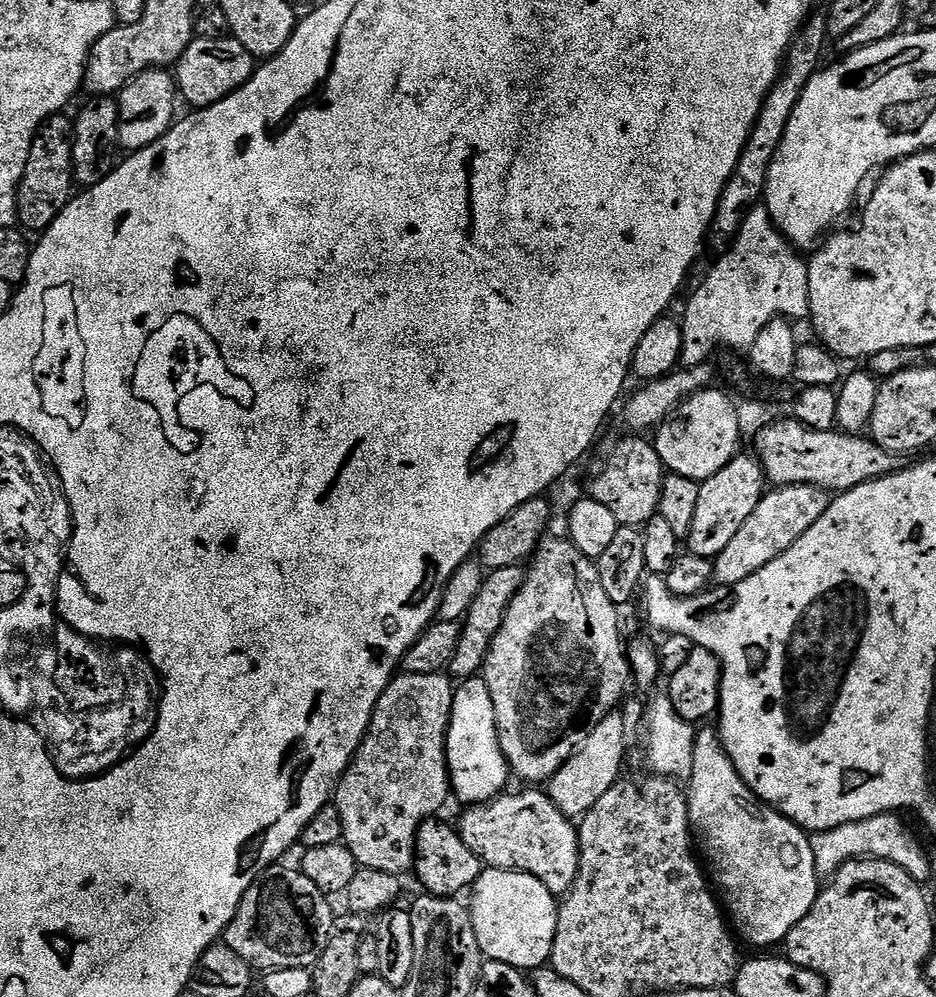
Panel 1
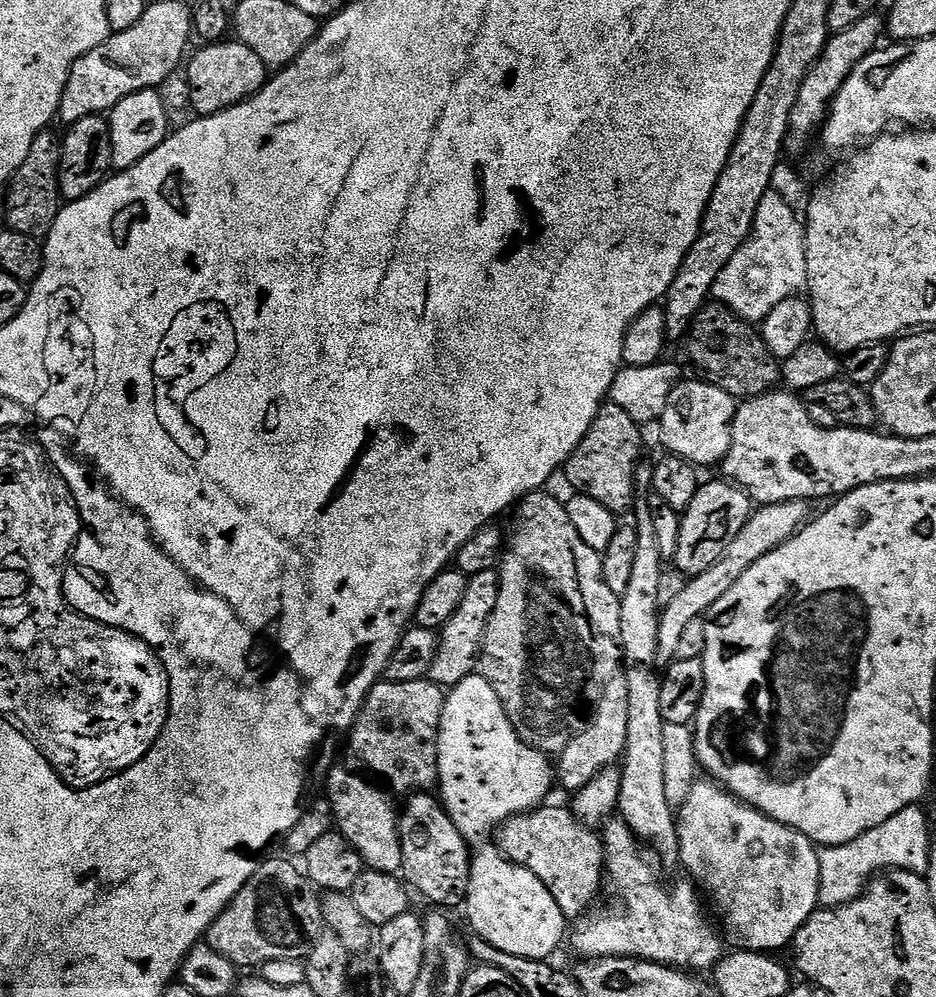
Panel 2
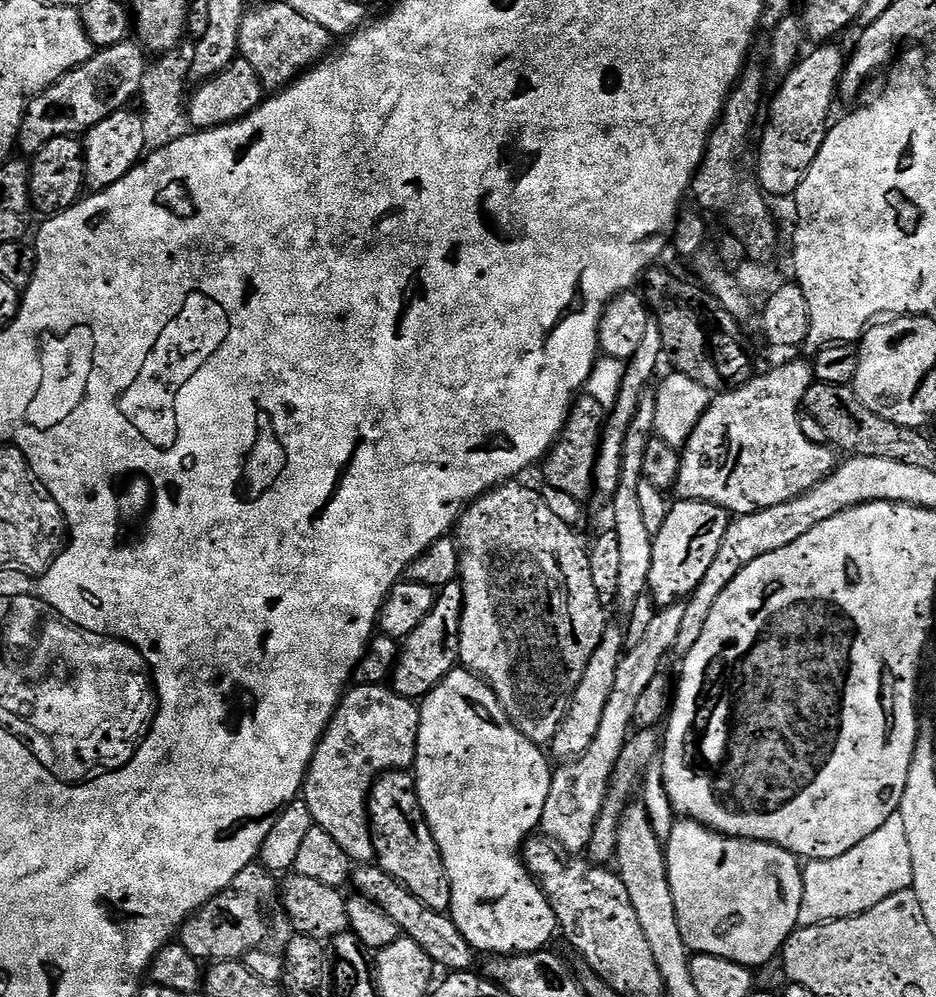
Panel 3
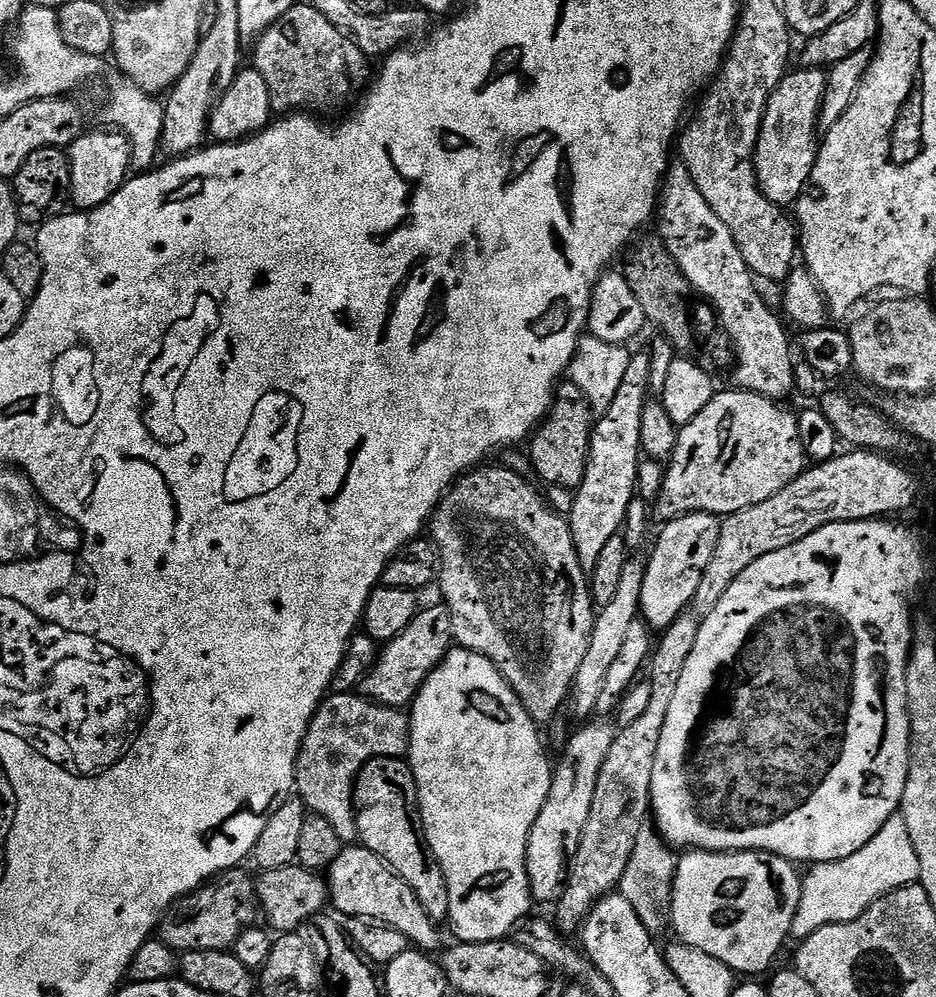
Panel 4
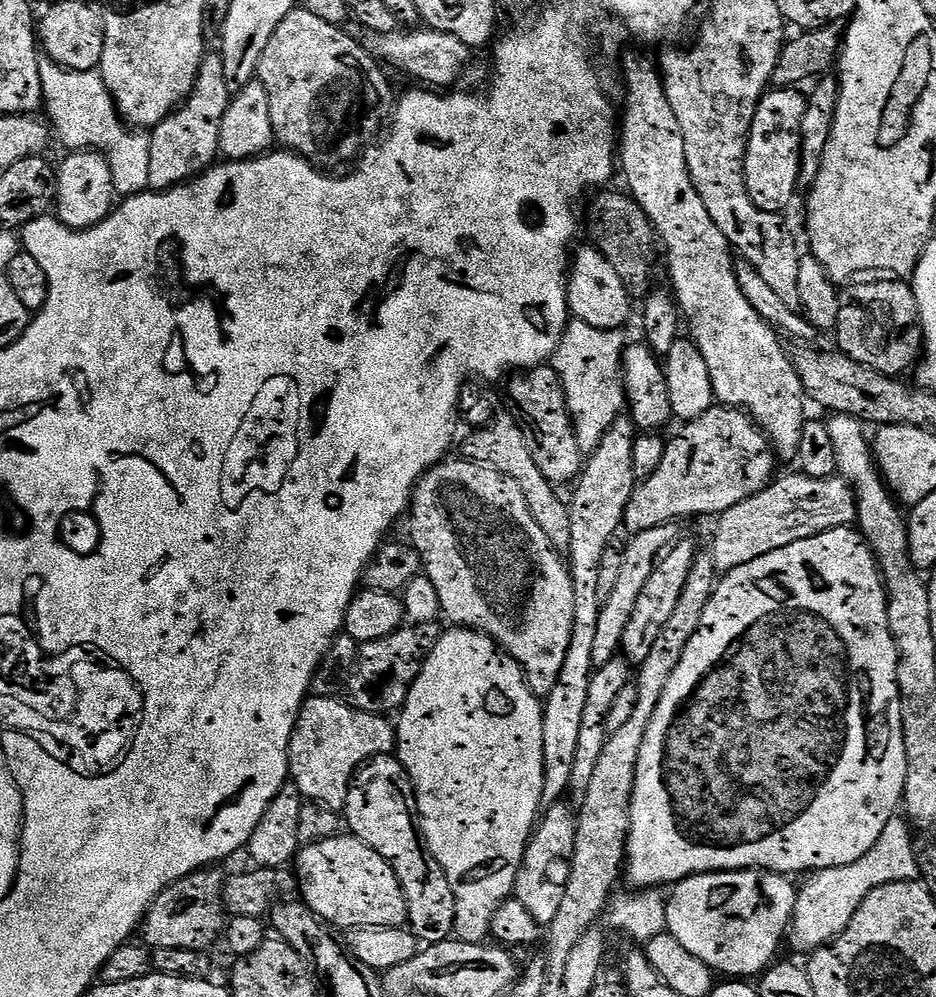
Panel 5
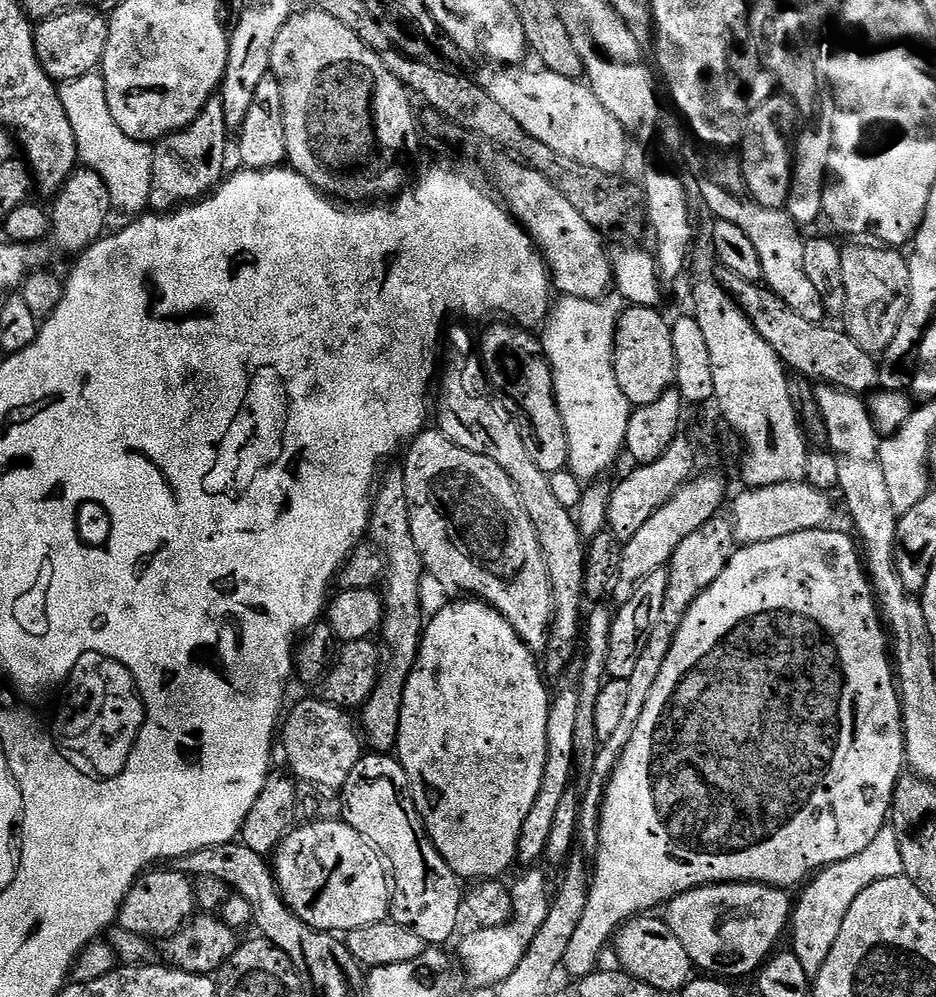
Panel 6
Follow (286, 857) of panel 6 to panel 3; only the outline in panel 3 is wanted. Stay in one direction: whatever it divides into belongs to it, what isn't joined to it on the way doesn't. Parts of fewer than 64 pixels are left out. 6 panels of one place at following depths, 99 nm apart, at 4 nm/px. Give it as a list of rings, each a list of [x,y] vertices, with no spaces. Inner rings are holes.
[[[379,866],[364,868],[361,872],[359,869],[355,873],[354,884],[360,887],[357,888],[359,895],[373,900],[383,912],[390,914],[390,918],[394,918],[394,922],[398,922],[401,933],[407,939],[418,942],[418,946],[422,946],[422,950],[426,950],[433,965],[440,967],[441,964],[442,967],[448,968],[444,970],[452,972],[466,972],[473,967],[474,949],[466,942],[466,938],[462,938],[462,934],[455,922],[452,921],[451,915],[428,909],[418,897]]]

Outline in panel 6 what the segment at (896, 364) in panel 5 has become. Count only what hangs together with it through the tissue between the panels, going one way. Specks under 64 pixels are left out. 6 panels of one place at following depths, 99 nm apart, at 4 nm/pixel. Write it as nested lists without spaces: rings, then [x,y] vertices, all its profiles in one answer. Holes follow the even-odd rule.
[[[860,242],[856,248],[841,247],[842,282],[846,286],[846,310],[842,317],[843,331],[862,350],[879,357],[894,342],[904,316],[908,312],[910,294],[910,270],[908,262],[899,251],[883,246],[869,246]]]

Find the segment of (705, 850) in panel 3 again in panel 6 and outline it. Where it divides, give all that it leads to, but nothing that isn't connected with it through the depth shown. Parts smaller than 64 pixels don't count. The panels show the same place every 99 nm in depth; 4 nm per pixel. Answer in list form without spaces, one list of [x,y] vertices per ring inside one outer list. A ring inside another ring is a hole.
[[[705,884],[703,888],[695,888],[689,892],[684,892],[681,896],[675,896],[674,899],[668,901],[666,905],[666,919],[670,930],[674,930],[674,934],[678,938],[678,942],[682,942],[682,946],[686,946],[686,954],[690,954],[693,965],[697,969],[705,968],[705,973],[715,974],[720,978],[732,978],[728,976],[748,976],[757,971],[773,955],[774,949],[777,947],[776,939],[780,935],[785,935],[786,929],[790,924],[790,900],[788,904],[789,893],[783,888],[772,888],[768,884]]]

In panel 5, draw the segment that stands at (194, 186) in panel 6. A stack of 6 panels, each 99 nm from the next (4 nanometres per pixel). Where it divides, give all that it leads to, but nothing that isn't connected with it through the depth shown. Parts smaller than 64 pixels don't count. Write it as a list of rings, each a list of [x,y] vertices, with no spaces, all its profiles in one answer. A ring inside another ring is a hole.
[[[209,51],[200,63],[192,93],[187,96],[176,111],[171,112],[164,121],[151,129],[148,137],[150,142],[150,182],[148,188],[151,191],[163,192],[166,188],[184,184],[200,173],[207,172],[217,163],[218,157],[221,155],[220,127],[222,126],[222,118],[226,118],[228,103],[232,101],[233,95],[234,90],[226,82],[226,66],[222,62],[219,51]]]

